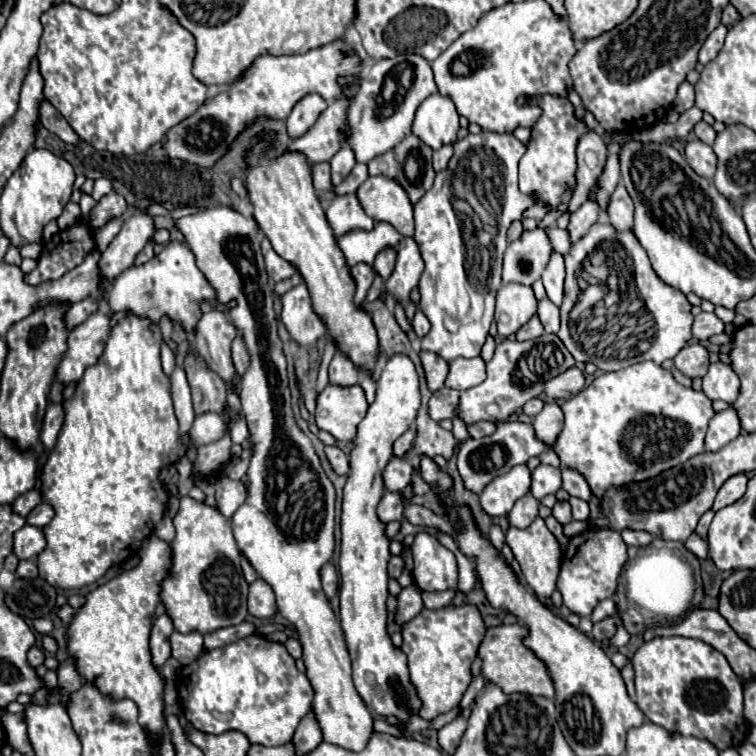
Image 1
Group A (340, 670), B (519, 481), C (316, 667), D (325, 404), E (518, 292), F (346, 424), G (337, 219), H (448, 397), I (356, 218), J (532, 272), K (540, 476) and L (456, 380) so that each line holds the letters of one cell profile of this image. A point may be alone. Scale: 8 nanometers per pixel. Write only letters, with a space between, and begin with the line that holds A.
A C
B
D F
E
G I
H
J
K
L

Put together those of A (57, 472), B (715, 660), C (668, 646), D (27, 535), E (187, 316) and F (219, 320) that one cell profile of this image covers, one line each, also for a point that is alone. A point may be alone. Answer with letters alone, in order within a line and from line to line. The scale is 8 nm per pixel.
A
B C
D
E
F

